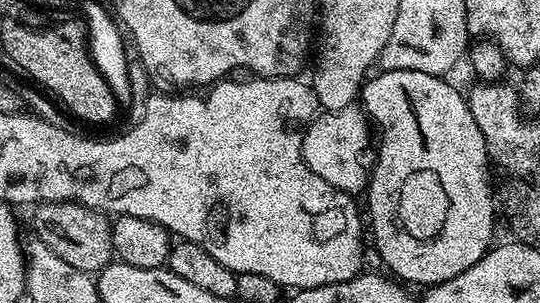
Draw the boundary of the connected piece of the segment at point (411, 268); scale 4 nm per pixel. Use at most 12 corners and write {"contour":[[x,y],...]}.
{"contour":[[379,71],[360,104],[378,256],[429,286],[492,247],[467,97]]}

